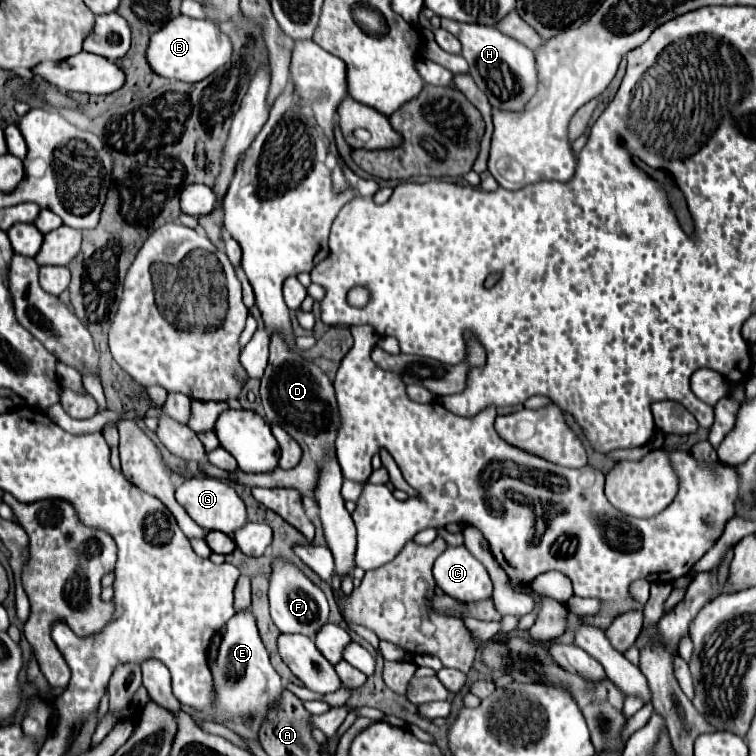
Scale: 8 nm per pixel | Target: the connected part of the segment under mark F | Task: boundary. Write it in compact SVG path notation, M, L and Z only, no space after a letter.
M285 559L273 561L273 575L269 583L271 583L269 585L271 617L277 629L281 633L301 633L315 639L315 635L327 623L327 617L329 617L329 605L327 605L325 593L317 585L313 585L293 563Z

